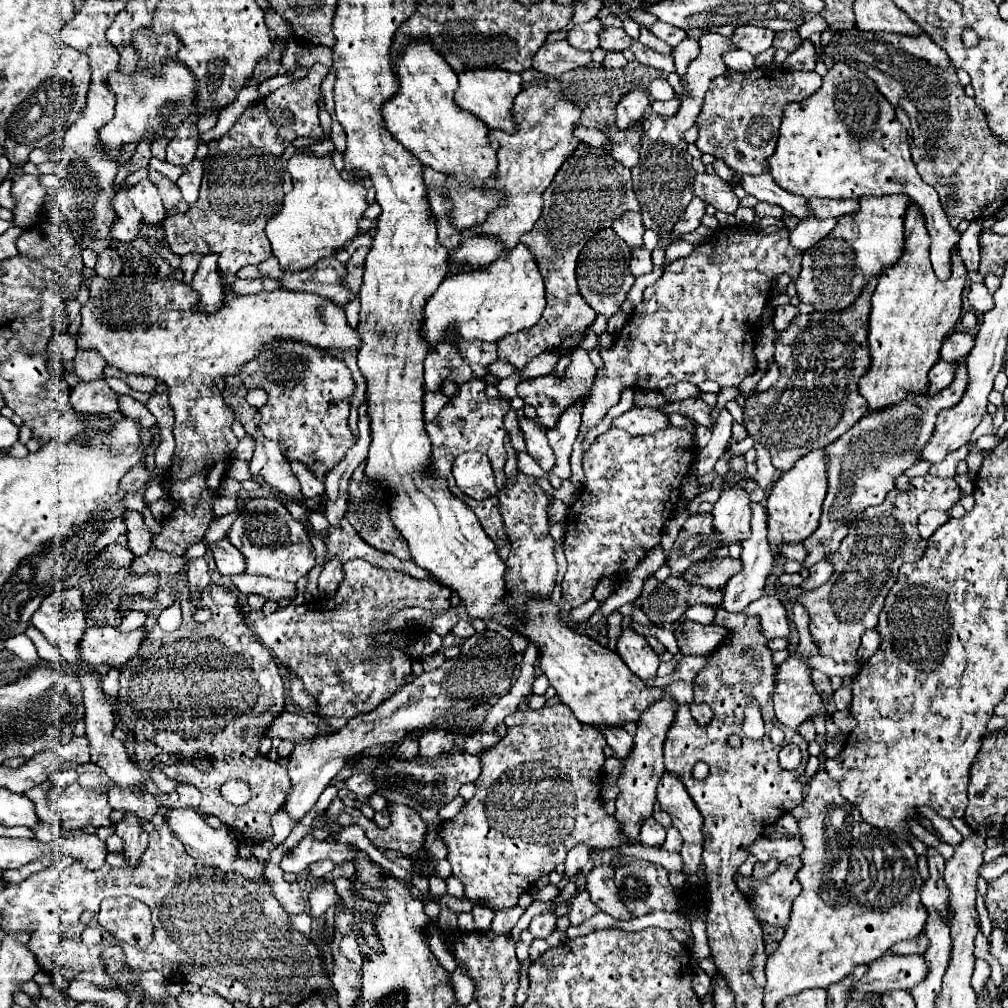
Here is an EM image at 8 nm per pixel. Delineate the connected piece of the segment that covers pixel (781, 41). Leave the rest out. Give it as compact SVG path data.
M784 30L781 32L776 32L776 36L774 36L774 48L776 50L786 50L788 54L792 52L792 50L796 50L796 46L800 46L804 40L800 38L800 34L796 30Z

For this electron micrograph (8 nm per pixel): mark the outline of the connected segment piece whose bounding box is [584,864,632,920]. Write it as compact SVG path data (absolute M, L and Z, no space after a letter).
M596 866L586 874L584 888L590 892L592 902L606 914L616 920L630 920L632 914L622 906L618 890L614 886L614 868L612 866Z

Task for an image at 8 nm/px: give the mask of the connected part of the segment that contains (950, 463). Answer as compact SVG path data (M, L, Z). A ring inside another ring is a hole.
M964 446L964 448L956 450L956 452L952 452L952 454L950 454L948 458L944 458L940 464L934 464L934 466L930 468L930 474L940 476L940 478L950 478L950 476L954 476L958 462L962 462L968 452L970 452L968 446Z

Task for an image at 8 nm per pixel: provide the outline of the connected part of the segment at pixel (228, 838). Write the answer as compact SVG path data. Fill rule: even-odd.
M172 808L166 814L166 822L172 828L172 832L184 842L188 854L192 858L196 858L198 862L202 862L208 868L218 868L222 872L236 872L244 878L248 878L250 882L254 882L256 886L272 886L266 878L264 878L264 862L258 858L240 858L238 856L238 838L232 830L224 830L218 828L214 830L198 812L190 810L190 808Z

